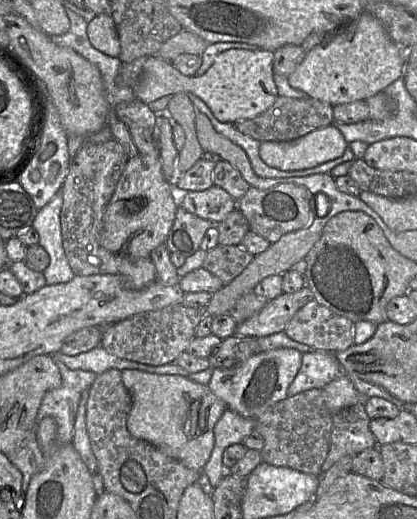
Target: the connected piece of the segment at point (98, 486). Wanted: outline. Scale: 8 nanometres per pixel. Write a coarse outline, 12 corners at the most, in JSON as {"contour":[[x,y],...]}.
{"contour":[[89,390],[82,393],[72,444],[93,475],[96,494],[104,492],[92,452],[86,410]]}

